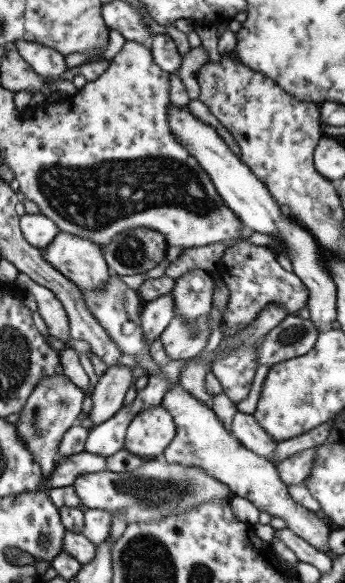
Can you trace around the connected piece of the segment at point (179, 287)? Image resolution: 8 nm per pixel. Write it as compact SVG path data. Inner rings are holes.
M190 268L174 281L170 294L174 298L174 315L186 320L196 320L196 317L208 315L212 306L212 276L200 268Z

